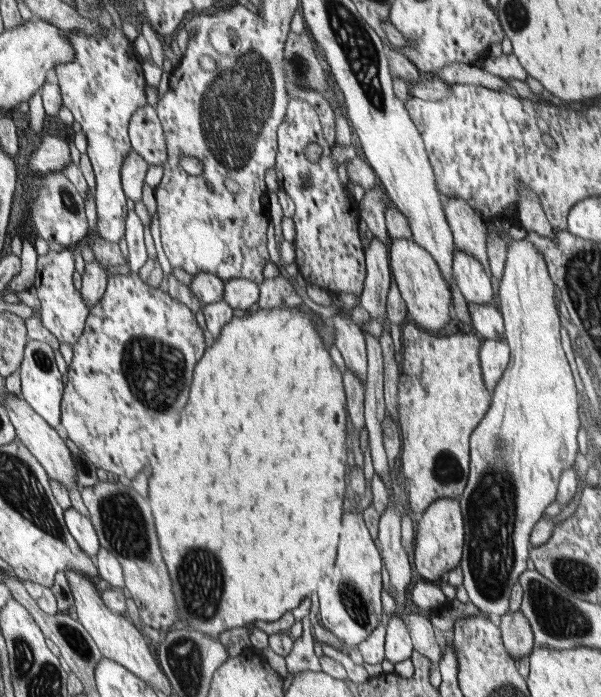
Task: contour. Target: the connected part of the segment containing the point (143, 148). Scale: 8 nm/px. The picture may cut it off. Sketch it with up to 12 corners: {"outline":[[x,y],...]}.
{"outline":[[139,106],[129,120],[131,148],[149,164],[165,162],[157,110]]}

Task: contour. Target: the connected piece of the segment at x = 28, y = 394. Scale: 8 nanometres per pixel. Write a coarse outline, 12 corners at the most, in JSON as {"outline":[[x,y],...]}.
{"outline":[[29,340],[23,400],[53,428],[61,376],[45,342]]}

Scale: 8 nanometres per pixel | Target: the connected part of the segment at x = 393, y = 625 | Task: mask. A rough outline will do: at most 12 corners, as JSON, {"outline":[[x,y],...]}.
{"outline":[[387,622],[383,648],[391,664],[411,658],[407,624]]}

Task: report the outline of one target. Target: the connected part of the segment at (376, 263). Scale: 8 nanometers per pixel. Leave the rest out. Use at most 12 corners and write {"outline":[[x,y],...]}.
{"outline":[[375,236],[363,248],[359,306],[385,316],[391,286],[387,252]]}

